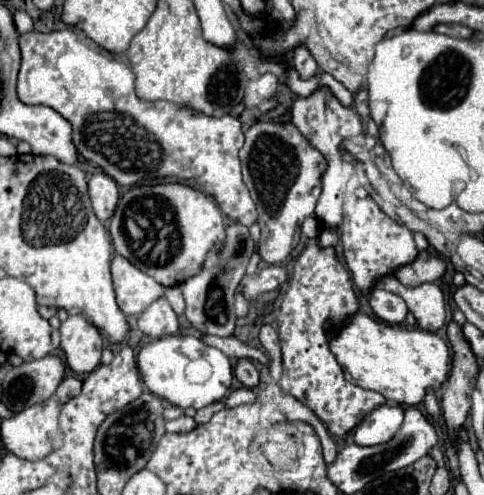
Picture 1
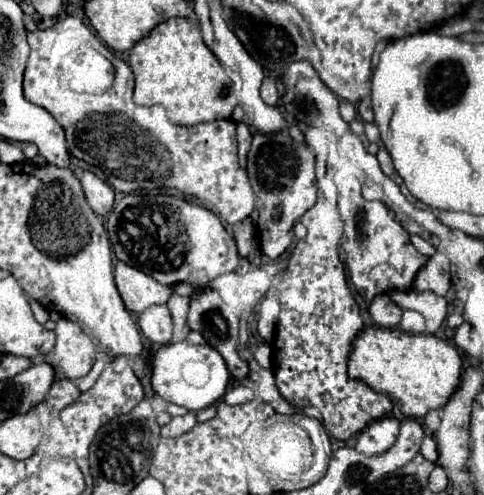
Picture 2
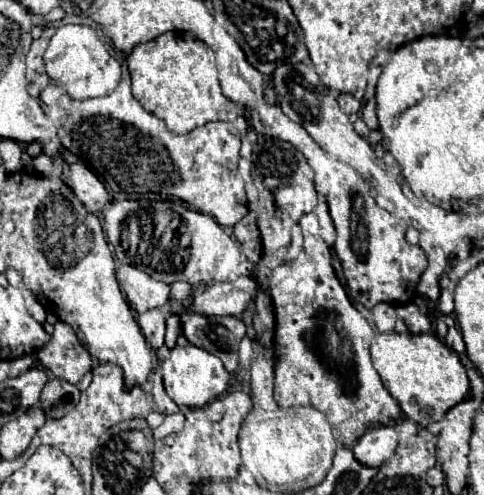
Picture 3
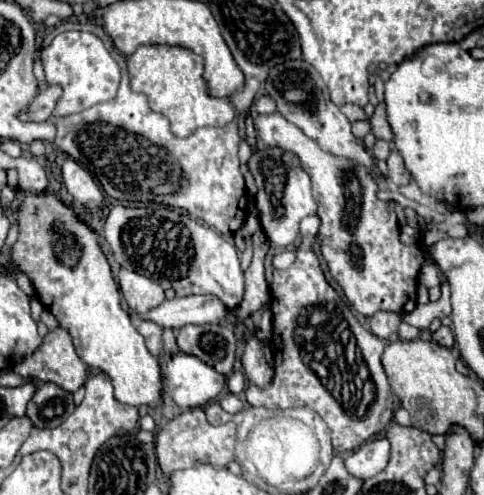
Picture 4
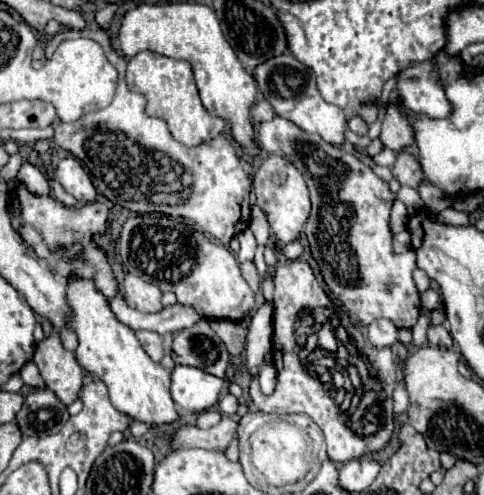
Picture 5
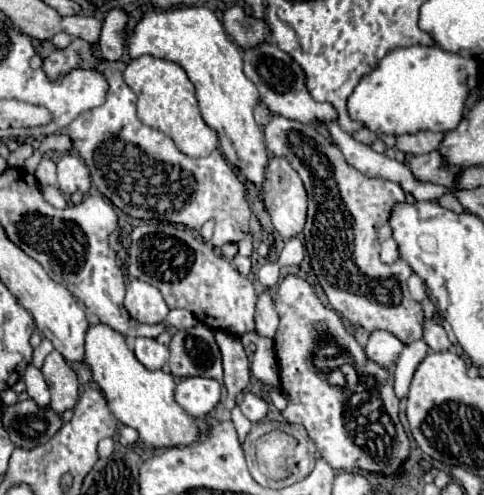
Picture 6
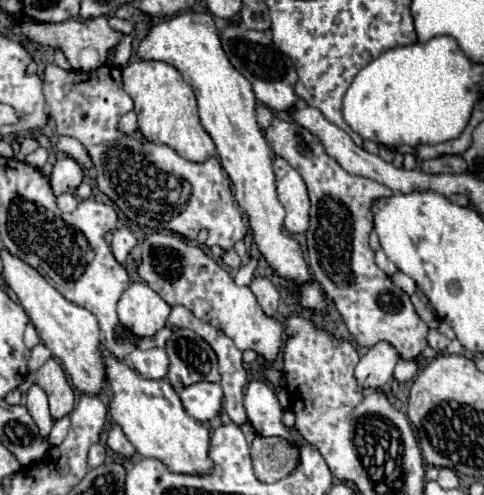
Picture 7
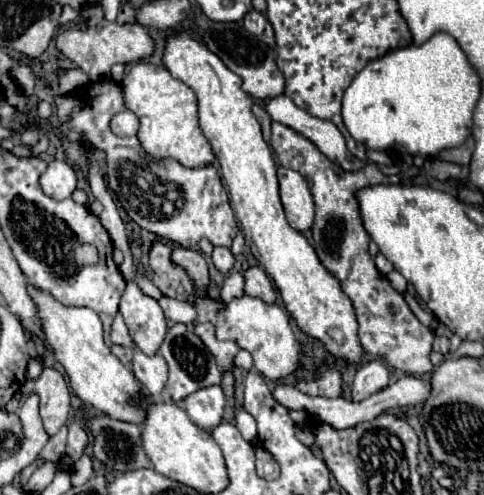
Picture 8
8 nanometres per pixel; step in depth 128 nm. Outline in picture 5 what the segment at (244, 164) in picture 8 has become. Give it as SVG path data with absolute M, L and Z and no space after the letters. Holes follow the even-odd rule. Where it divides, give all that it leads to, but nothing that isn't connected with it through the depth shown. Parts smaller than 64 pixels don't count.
M196 2L140 4L122 16L118 42L120 50L128 58L136 56L142 50L150 50L170 58L188 60L192 64L204 108L210 114L222 116L232 124L234 140L240 142L250 156L256 156L260 152L258 146L252 142L254 130L250 124L250 106L258 94L256 82L242 68L232 46L226 42L212 8Z

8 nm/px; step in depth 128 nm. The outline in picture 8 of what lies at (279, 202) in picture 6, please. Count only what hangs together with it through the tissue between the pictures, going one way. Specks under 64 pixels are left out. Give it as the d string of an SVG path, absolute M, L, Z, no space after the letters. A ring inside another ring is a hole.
M278 166L278 184L288 224L298 232L310 230L314 220L314 202L304 176L296 170Z

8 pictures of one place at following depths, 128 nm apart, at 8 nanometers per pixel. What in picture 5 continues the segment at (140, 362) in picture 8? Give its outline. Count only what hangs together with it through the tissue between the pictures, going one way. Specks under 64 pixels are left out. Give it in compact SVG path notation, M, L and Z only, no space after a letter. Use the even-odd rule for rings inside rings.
M140 330L136 332L136 338L140 340L142 348L148 352L148 356L154 362L160 362L160 358L164 356L162 352L162 336L158 332L148 332L148 330Z

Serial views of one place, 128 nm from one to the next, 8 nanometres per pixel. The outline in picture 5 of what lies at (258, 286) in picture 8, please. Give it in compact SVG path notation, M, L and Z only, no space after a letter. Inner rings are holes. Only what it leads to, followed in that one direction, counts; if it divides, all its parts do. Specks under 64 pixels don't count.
M264 302L254 314L248 328L248 342L244 352L244 364L252 376L258 376L264 356L272 350L272 306Z

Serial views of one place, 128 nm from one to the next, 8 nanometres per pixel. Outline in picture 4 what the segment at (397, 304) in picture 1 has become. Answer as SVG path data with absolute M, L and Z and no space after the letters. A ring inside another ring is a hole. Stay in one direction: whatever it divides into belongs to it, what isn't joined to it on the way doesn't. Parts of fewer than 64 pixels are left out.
M376 312L374 316L370 316L370 328L378 338L388 338L400 322L402 316L396 312Z

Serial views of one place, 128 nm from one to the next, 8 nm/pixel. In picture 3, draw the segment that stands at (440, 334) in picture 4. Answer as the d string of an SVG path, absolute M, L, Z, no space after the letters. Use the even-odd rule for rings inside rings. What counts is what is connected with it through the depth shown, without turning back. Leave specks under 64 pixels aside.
M450 328L444 342L446 342L454 352L458 352L458 354L464 354L464 352L466 352L466 346L464 346L464 340L462 340L462 332L460 332L458 328Z

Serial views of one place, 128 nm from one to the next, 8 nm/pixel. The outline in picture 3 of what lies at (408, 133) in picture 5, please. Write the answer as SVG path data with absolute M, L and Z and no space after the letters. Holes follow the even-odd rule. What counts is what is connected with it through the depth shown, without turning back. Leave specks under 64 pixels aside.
M368 100L368 102L364 104L364 108L362 108L362 120L364 120L364 124L366 124L370 130L378 128L376 114L374 114L374 100Z

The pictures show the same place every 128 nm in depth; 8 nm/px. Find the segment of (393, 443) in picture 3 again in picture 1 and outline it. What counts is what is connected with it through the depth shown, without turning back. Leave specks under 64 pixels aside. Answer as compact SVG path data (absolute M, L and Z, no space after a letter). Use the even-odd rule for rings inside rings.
M398 404L376 406L368 416L364 416L360 428L356 426L354 442L360 446L374 446L374 444L388 442L398 432L402 420L404 420L402 406Z

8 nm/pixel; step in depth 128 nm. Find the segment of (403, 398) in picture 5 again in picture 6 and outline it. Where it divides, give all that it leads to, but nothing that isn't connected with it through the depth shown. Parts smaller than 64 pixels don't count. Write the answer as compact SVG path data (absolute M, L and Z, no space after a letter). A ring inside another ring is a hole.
M416 340L416 342L404 346L404 350L396 362L396 372L394 372L394 392L400 400L406 398L414 370L426 354L428 354L428 346L424 344L424 340Z

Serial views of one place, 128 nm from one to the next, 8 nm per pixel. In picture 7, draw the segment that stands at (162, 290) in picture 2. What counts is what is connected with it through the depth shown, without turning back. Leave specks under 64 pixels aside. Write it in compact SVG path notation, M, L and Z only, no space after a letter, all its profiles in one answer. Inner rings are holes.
M132 282L118 300L118 318L136 336L152 336L170 314L170 306L146 282Z

